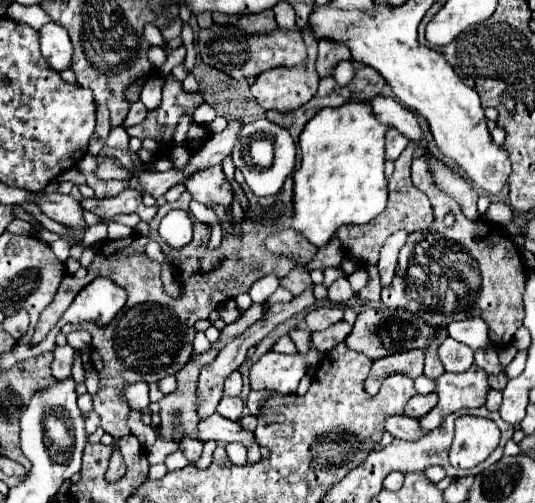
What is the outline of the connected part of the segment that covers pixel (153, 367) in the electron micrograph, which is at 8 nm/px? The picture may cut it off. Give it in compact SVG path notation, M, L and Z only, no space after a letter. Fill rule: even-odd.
M236 173L236 181L242 185L250 201L250 213L244 217L244 241L229 238L223 240L217 249L209 251L206 247L211 237L212 226L209 223L194 221L194 239L190 241L190 245L172 253L174 257L184 261L180 265L184 275L180 297L174 299L164 293L160 281L160 263L154 263L146 257L144 243L138 243L136 235L112 243L106 241L102 247L98 247L96 257L88 267L86 281L92 281L96 277L108 277L128 295L126 305L116 313L116 317L108 325L88 329L92 333L92 363L100 375L100 393L94 395L94 411L100 415L100 427L114 437L114 453L110 455L110 465L106 471L108 483L120 481L126 473L124 459L118 451L118 441L130 433L130 429L126 427L126 415L130 407L124 397L124 389L128 387L128 383L156 383L180 371L192 355L196 321L208 319L210 311L216 309L218 303L234 298L240 293L247 293L250 286L262 278L262 275L272 273L278 279L282 279L294 267L294 261L270 253L264 245L268 229L272 233L272 227L274 231L290 227L292 177L286 179L284 187L276 195L268 197L254 195L246 185L242 173ZM234 255L242 261L236 263ZM128 309L134 309L136 319L126 319Z

